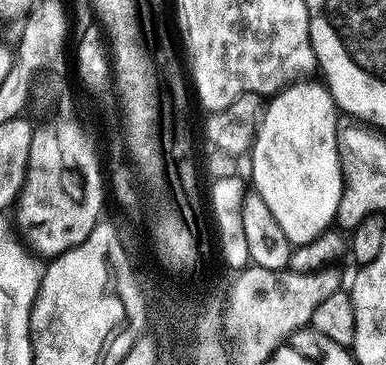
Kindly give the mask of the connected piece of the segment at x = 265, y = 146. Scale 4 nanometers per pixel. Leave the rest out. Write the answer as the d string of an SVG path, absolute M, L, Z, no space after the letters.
M305 78L288 84L266 103L251 153L255 195L267 202L293 246L330 231L343 194L337 149L339 109L324 83L315 81Z

